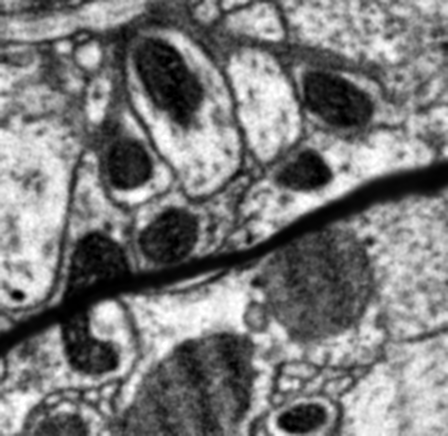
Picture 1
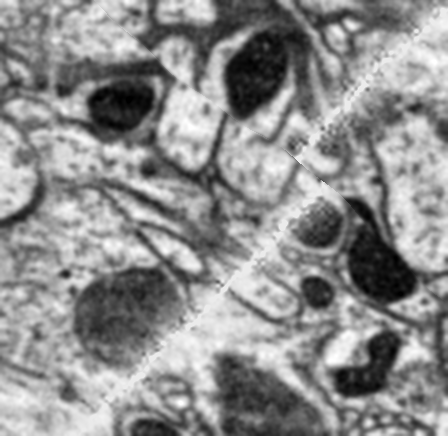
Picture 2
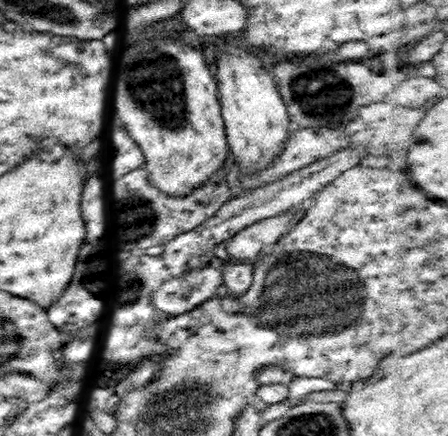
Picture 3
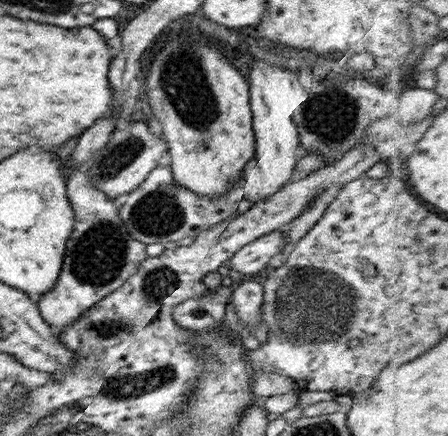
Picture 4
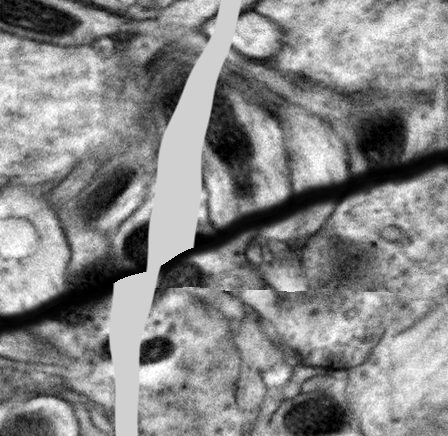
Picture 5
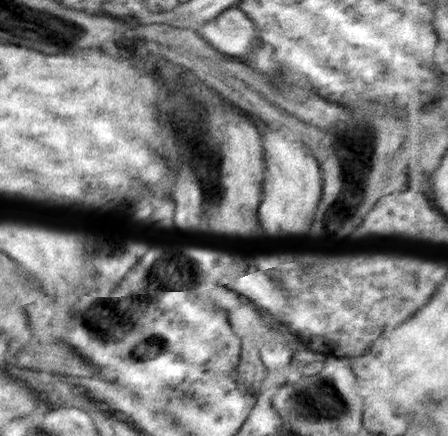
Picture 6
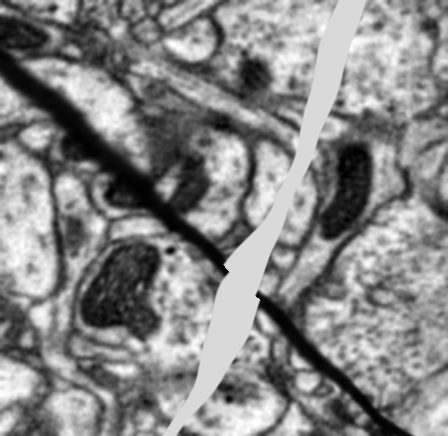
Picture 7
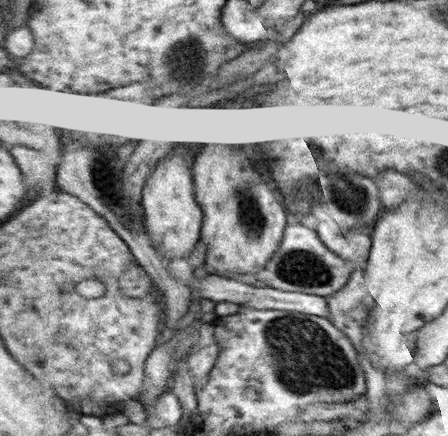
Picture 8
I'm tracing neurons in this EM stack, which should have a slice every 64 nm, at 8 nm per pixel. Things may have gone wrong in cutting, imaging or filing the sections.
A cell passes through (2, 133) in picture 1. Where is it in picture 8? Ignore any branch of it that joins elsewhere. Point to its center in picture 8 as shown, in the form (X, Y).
(419, 261)

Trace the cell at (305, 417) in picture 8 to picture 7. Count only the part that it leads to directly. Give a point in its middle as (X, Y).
(84, 349)

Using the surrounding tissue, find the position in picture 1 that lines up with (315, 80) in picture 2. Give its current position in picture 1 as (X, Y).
(116, 96)

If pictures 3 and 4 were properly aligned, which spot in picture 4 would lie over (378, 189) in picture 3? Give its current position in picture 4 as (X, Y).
(377, 201)

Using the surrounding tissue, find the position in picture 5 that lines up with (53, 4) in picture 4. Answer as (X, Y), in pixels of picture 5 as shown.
(50, 23)

